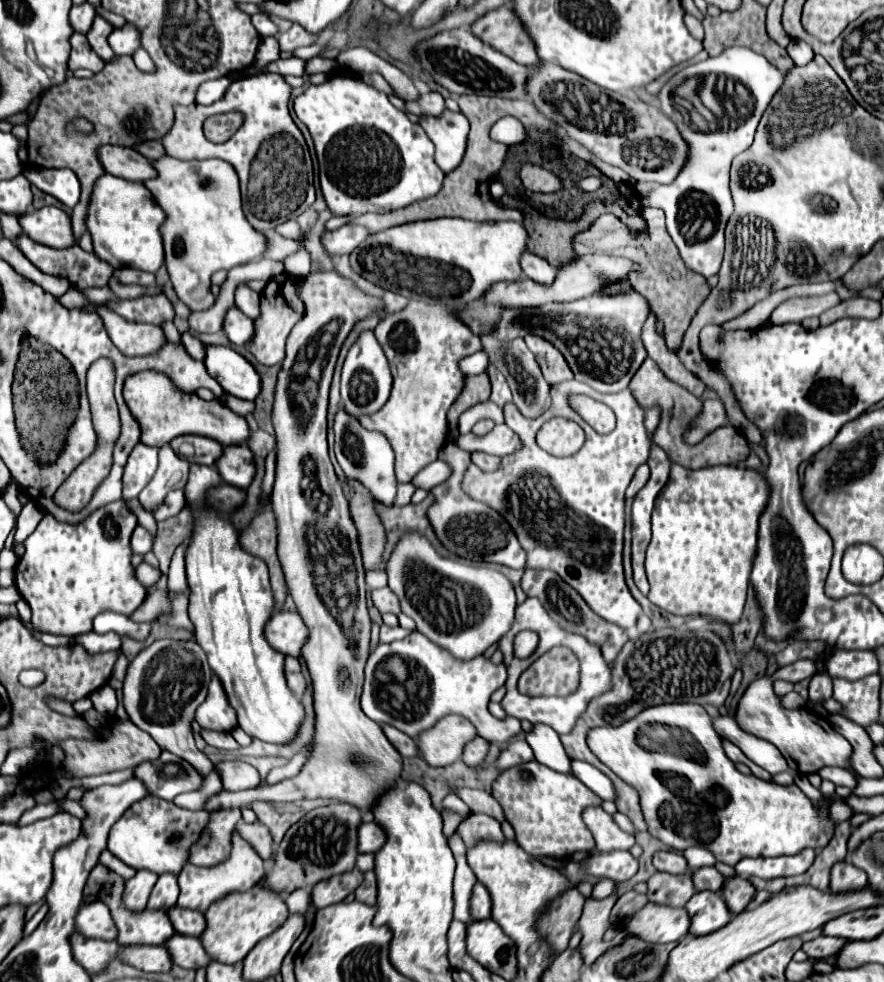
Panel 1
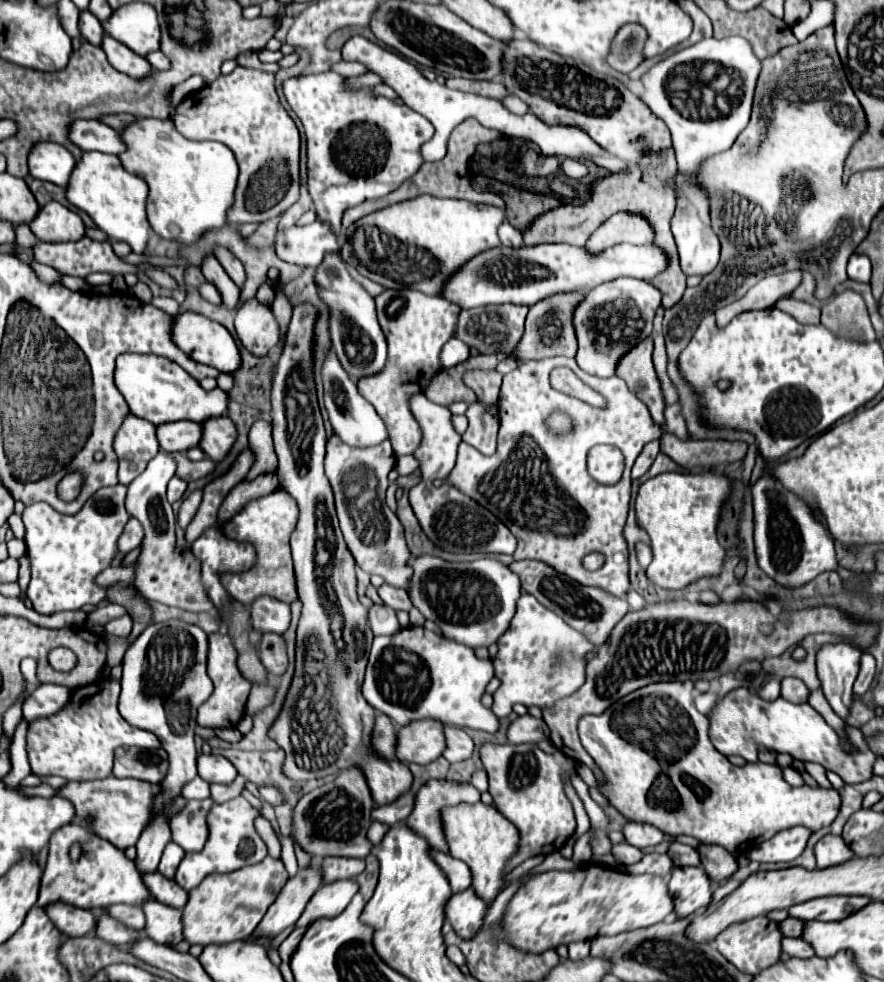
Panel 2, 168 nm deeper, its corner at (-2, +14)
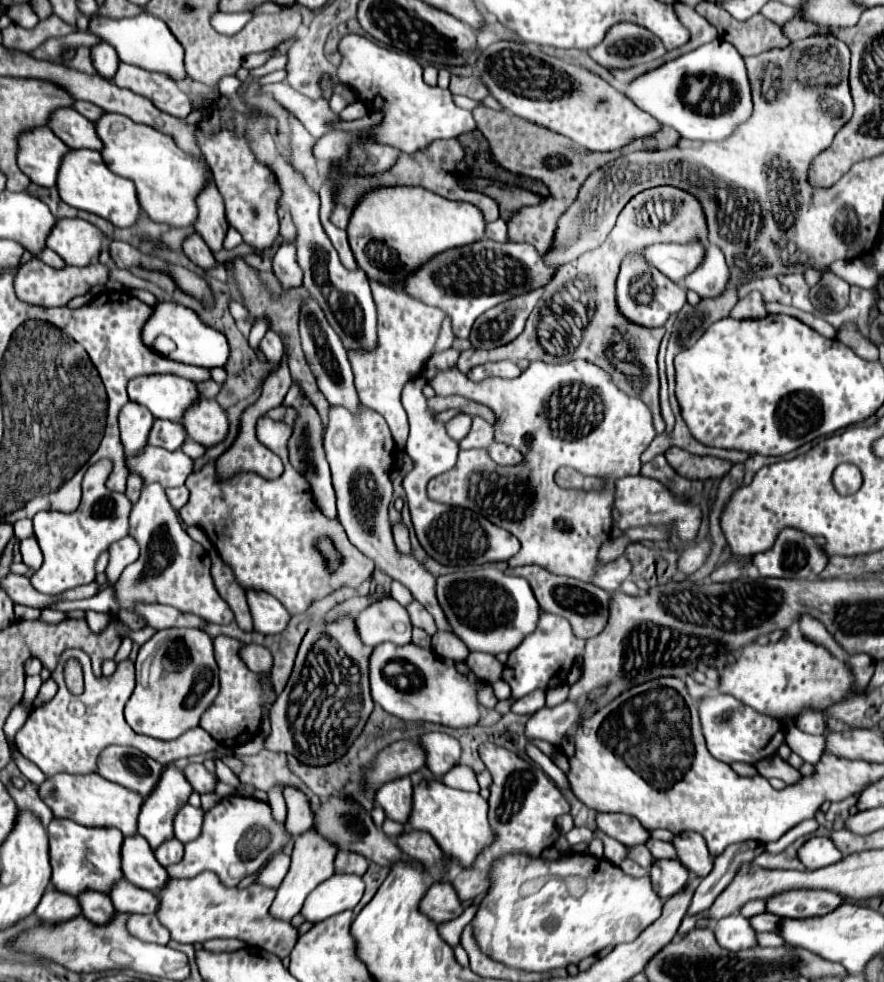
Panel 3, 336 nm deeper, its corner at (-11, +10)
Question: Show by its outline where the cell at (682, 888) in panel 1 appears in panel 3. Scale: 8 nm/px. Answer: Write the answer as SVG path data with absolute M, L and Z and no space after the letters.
M637 845L637 847L629 847L629 859L637 861L641 867L645 867L647 871L651 869L651 863L655 863L655 857L651 857L651 851L645 845Z

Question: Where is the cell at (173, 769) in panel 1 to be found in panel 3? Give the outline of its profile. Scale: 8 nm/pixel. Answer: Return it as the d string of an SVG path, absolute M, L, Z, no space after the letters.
M107 747L99 755L97 773L141 795L149 795L163 773L163 765L145 753L139 753L139 749Z

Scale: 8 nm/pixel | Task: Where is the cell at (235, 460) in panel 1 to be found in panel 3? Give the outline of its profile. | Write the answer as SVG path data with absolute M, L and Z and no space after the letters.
M199 399L183 419L183 427L189 439L201 443L203 447L215 447L227 439L229 419L221 405L213 399Z

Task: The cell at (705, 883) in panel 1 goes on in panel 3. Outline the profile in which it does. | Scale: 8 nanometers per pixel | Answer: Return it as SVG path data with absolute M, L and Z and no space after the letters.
M651 839L647 841L647 847L651 849L651 853L657 857L657 859L677 859L677 851L671 843L667 841L659 841L659 839Z

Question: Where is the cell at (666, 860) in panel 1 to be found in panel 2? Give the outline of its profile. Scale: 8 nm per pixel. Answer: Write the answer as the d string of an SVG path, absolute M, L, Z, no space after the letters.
M640 821L624 823L622 835L624 835L626 843L630 843L638 849L658 845L658 843L664 841L664 833L660 829L656 829L654 825L648 825L648 823L640 823Z

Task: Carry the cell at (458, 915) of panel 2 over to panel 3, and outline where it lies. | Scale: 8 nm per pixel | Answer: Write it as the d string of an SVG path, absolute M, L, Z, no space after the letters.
M449 881L433 883L421 901L421 911L429 915L435 923L453 921L463 913L463 909L465 907L459 901L455 887Z

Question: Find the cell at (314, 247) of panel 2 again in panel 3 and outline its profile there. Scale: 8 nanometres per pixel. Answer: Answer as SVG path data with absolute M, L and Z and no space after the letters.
M285 243L273 257L273 271L281 283L281 287L299 287L303 281L303 269L295 261L295 245Z

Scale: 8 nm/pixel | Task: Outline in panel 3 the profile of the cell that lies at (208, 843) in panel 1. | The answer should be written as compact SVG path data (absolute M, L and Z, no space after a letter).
M185 805L175 817L175 837L181 843L195 841L195 837L199 837L199 831L203 829L203 817L205 817L203 809Z

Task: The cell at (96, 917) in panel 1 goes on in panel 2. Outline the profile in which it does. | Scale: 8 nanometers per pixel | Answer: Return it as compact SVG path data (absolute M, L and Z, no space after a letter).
M112 905L108 907L110 915L118 921L122 921L126 927L142 931L144 929L144 913L136 905Z

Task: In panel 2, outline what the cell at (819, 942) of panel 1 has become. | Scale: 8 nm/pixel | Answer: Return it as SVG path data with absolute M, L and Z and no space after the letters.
M792 917L784 919L778 923L778 929L784 937L802 937L802 921L798 919L792 919Z

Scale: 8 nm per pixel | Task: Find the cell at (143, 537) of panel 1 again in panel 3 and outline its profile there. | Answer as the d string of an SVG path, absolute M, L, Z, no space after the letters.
M127 535L109 547L109 555L111 557L109 557L109 567L107 567L107 577L109 581L117 581L123 569L139 557L139 543L131 535Z

